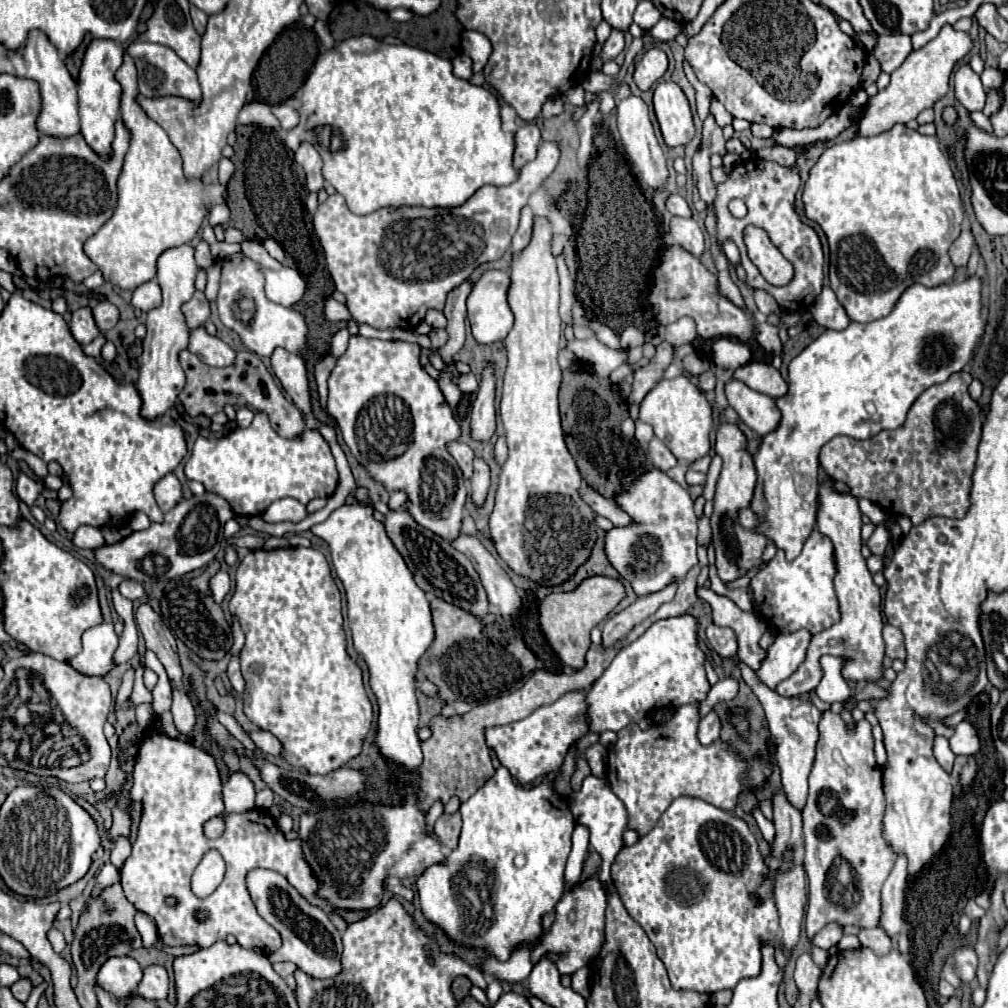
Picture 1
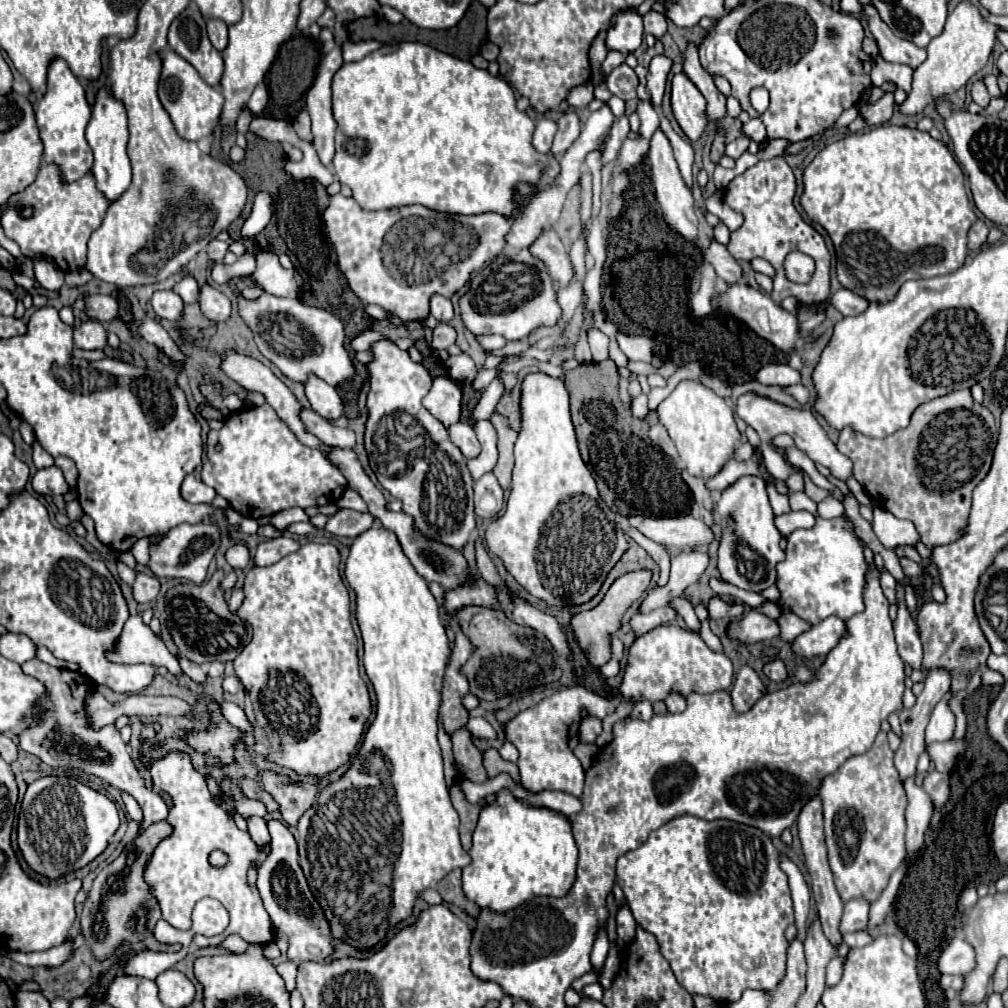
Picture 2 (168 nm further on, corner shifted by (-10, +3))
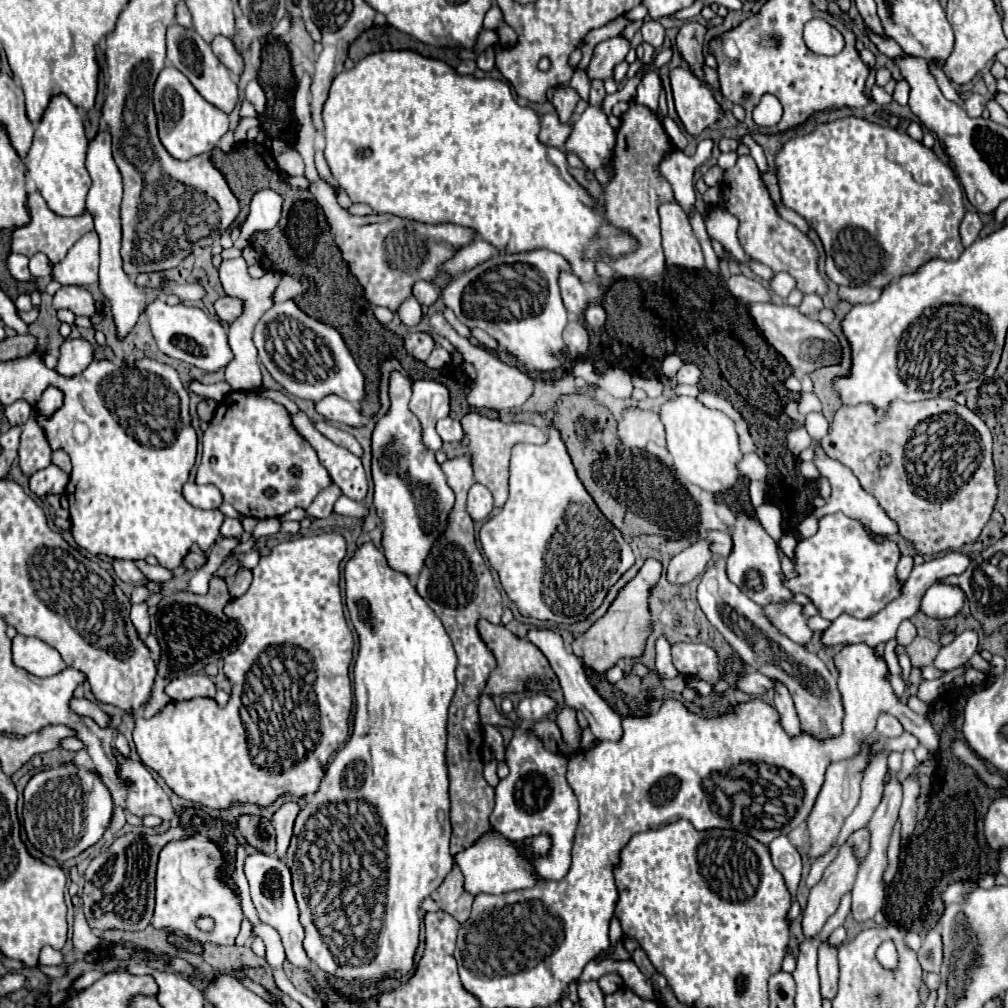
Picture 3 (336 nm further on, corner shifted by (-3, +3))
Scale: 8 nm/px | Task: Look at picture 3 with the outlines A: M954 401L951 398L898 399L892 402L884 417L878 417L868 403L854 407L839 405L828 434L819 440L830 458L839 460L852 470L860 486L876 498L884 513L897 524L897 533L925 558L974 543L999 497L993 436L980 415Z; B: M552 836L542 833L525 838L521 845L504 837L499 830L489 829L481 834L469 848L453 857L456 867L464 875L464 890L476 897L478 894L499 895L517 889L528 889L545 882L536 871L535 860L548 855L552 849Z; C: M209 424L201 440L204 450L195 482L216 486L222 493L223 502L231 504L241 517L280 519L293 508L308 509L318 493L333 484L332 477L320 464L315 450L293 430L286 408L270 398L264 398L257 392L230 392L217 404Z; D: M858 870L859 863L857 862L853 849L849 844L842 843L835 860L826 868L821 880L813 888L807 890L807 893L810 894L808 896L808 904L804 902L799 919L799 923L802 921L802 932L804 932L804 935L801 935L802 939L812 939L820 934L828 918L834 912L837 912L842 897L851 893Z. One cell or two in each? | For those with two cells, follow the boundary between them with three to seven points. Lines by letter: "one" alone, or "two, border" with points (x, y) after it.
A: one
B: one
C: one
D: one

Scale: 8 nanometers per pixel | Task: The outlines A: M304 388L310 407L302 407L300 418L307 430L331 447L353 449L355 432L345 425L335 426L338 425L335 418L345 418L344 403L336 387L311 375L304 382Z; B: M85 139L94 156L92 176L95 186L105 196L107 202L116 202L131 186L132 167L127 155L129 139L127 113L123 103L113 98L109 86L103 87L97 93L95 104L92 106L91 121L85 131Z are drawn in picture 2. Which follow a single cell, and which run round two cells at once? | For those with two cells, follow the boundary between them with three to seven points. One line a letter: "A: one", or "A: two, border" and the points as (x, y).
A: two, border (310, 406), (316, 413), (334, 422)
B: one

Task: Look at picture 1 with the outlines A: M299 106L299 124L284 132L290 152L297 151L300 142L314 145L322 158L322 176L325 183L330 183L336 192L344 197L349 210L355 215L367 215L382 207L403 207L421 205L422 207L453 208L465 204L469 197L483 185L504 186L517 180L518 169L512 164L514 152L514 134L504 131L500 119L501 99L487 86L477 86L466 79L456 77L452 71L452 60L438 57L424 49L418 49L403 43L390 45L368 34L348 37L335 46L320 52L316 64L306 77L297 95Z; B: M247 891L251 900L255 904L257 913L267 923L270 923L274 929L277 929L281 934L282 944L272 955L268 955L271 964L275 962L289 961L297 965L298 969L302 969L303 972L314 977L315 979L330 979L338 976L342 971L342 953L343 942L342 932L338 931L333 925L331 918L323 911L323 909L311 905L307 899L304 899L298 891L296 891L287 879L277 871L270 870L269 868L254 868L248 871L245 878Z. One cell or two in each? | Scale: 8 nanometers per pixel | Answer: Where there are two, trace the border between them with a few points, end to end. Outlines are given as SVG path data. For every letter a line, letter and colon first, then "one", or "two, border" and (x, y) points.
A: one
B: one

